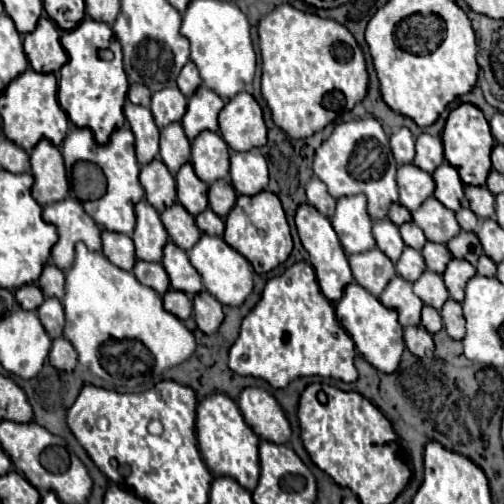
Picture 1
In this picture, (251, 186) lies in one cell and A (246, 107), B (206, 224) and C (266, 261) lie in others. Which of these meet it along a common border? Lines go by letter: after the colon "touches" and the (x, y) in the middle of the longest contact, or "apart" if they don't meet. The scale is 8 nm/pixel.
A: touches (245, 150)
B: apart
C: touches (251, 194)

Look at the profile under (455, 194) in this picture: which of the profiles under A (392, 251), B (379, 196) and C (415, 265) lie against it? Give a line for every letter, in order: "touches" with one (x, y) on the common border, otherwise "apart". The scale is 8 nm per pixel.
A: apart
B: apart
C: apart

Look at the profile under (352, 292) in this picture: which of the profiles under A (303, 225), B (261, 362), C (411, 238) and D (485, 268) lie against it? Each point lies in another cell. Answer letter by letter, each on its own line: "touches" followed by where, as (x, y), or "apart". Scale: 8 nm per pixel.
A: touches (342, 292)
B: touches (344, 329)
C: apart
D: apart

